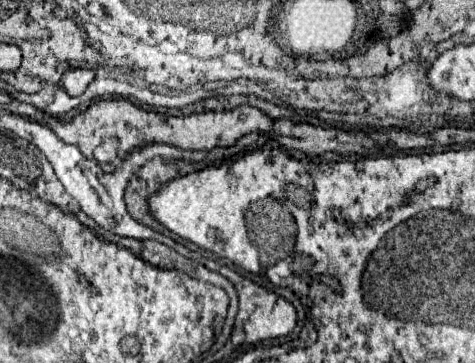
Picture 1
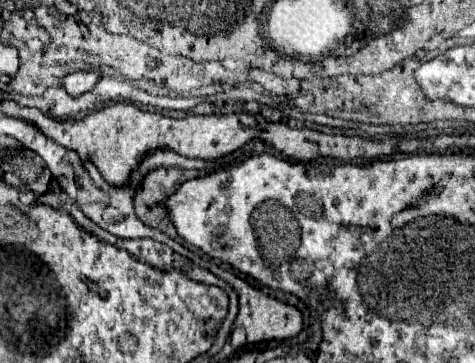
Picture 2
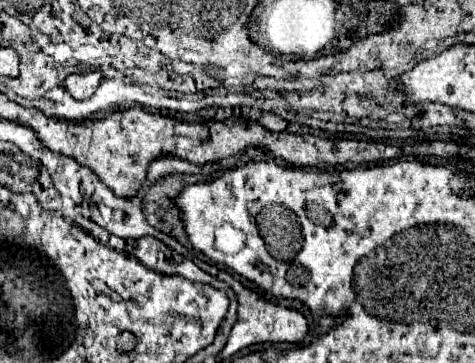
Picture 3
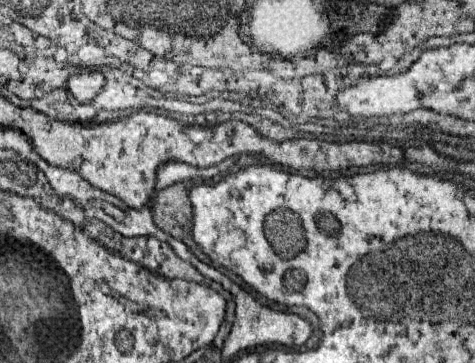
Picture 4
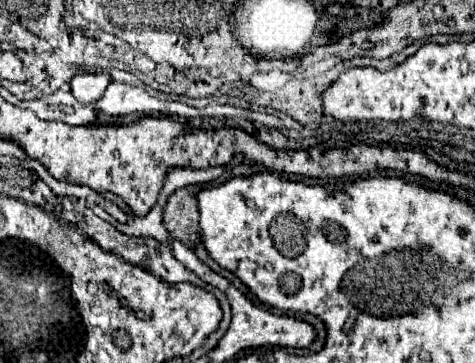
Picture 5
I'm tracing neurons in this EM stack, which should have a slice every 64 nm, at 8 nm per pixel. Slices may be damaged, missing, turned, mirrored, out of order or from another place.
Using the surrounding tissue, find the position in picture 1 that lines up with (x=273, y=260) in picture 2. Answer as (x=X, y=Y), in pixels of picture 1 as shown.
(x=273, y=260)

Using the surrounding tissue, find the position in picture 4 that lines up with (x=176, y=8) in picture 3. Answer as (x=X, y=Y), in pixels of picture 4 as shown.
(x=176, y=8)

